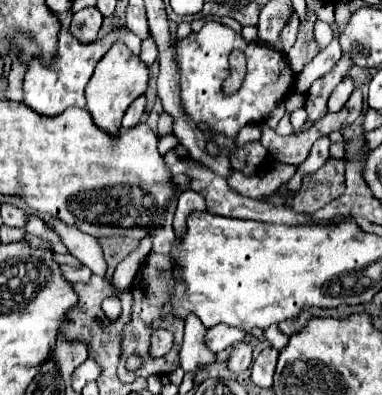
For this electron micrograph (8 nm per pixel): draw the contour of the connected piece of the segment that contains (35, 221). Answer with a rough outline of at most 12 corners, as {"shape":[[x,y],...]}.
{"shape":[[30,214],[26,232],[50,242],[58,254],[68,254],[54,230]]}

